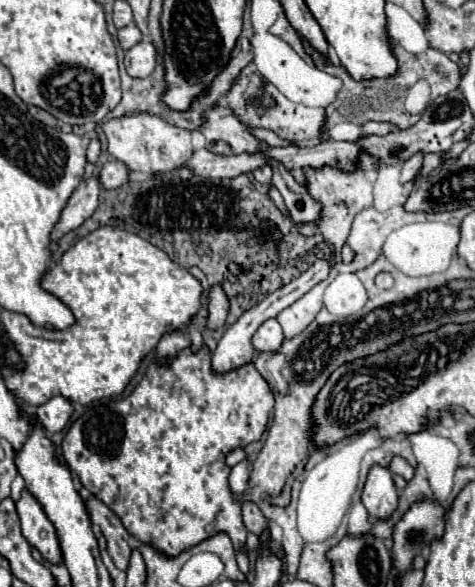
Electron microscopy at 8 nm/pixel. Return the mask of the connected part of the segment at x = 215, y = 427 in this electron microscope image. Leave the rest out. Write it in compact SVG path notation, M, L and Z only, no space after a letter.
M206 347L198 353L182 349L170 365L162 367L154 361L126 399L112 401L108 407L102 401L90 405L68 429L62 441L62 459L78 473L82 485L122 519L130 535L158 545L170 557L220 531L230 535L236 551L242 551L248 531L242 523L240 503L228 487L230 467L226 465L226 455L262 437L272 407L274 395L252 363L228 373L216 373L210 369Z

